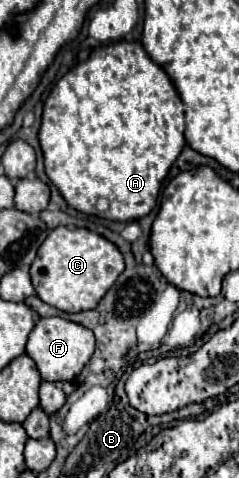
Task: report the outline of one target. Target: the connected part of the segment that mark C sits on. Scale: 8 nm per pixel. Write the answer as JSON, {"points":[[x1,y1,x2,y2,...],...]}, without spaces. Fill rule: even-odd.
{"points":[[57,227,39,247,39,253,31,263,29,273,35,293,43,303,65,313,79,313,95,309,107,289,123,273,123,269,123,255,113,243,109,243,101,235,91,233,89,229]]}

